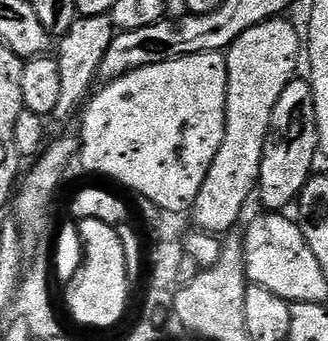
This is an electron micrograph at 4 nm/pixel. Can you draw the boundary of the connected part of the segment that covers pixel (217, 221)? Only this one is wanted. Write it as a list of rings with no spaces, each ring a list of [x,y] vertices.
[[[282,16],[269,18],[267,22],[248,28],[225,51],[228,82],[224,140],[198,189],[196,200],[190,204],[190,222],[195,229],[219,236],[229,233],[228,230],[239,220],[244,204],[257,189],[272,108],[279,102],[287,84],[293,81],[298,53],[304,50],[297,28],[286,20]]]

